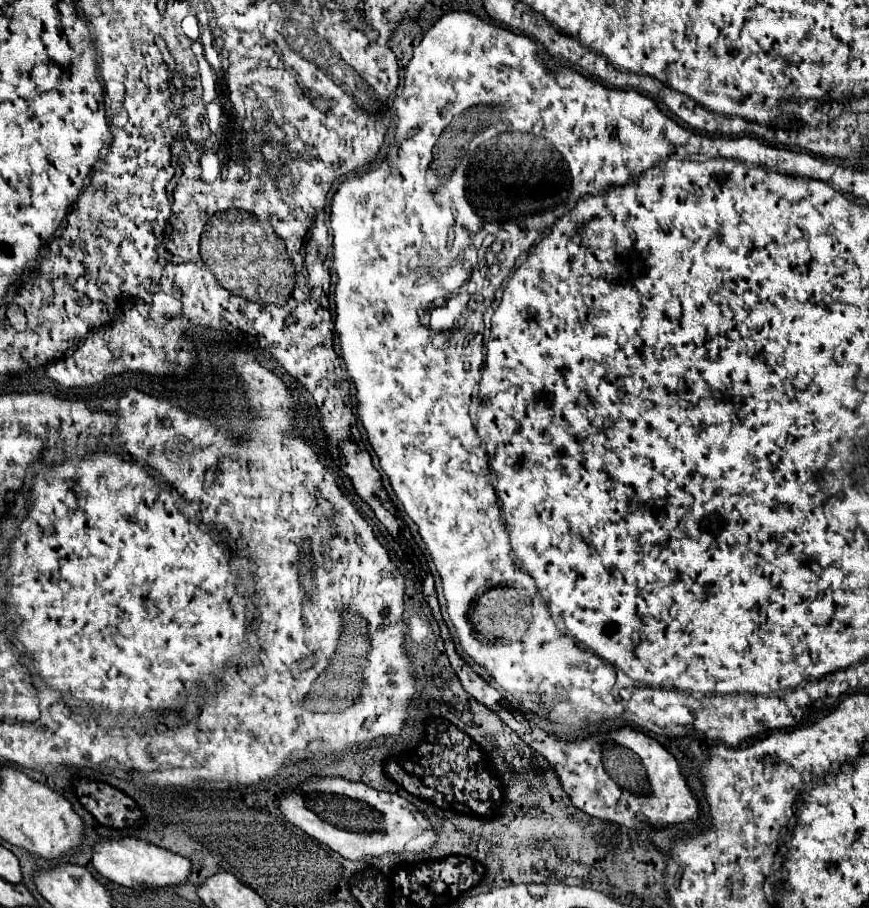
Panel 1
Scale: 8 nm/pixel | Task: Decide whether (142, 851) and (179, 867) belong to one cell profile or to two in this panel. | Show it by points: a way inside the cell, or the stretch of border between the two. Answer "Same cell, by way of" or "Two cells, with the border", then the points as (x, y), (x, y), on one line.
Same cell, by way of (158, 861)

